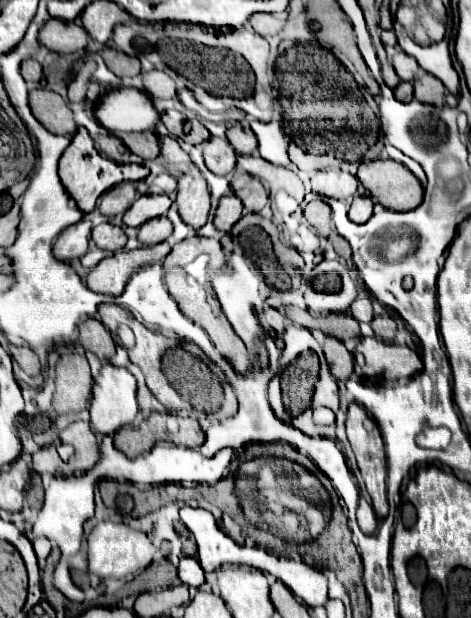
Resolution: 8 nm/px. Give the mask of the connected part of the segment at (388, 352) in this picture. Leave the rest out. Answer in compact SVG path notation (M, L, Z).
M363 337L357 345L361 363L357 361L359 377L381 375L389 381L409 379L423 369L421 357L407 345L395 345L377 341L373 337Z

